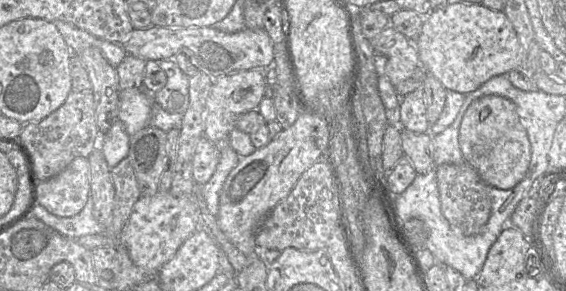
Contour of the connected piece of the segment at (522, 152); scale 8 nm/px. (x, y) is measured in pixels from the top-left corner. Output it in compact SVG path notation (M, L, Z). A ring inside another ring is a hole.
M498 95L483 96L470 104L459 129L459 145L465 162L472 166L483 182L501 190L510 190L525 177L531 162L531 145L526 130L520 123L516 105Z

